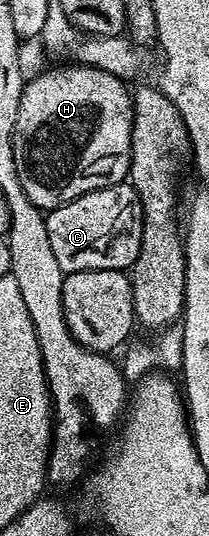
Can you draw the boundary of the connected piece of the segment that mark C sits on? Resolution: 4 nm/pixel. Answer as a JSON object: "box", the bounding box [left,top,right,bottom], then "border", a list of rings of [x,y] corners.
{"box":[46,181,142,273],"border":[[[128,181],[86,193],[47,212],[46,233],[50,233],[50,245],[54,248],[54,257],[65,273],[98,269],[127,272],[138,257],[138,249],[142,245],[142,205],[138,193]]]}

